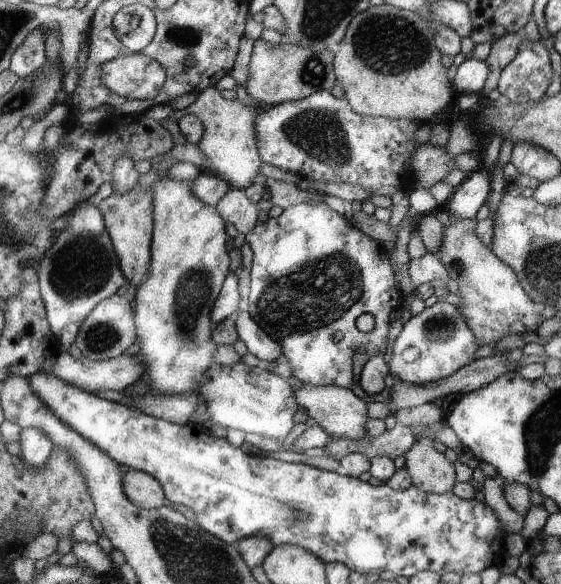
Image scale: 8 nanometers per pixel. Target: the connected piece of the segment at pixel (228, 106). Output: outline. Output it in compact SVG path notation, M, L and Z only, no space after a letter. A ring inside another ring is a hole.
M210 87L197 95L196 100L187 107L173 110L166 120L177 123L187 114L198 115L205 126L205 135L198 147L210 163L210 167L206 171L225 178L233 184L233 188L246 190L252 185L252 178L260 172L263 161L256 130L259 108L260 106L254 101L244 104L238 99L226 99L220 94L220 90Z

